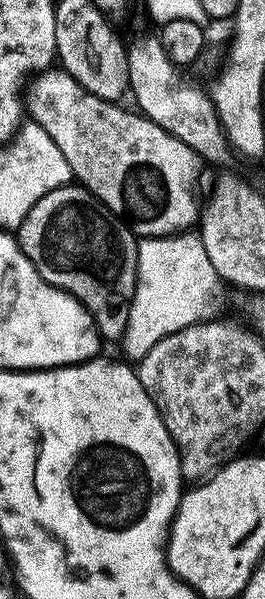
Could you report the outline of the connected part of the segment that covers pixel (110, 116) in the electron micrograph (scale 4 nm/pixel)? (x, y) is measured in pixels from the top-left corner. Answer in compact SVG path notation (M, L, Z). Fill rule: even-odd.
M62 70L40 73L30 83L25 96L30 119L57 142L61 154L65 154L65 162L69 162L72 177L118 216L136 237L174 236L198 221L201 204L198 199L195 201L195 183L199 180L201 161L198 154L181 142L181 138L173 138L173 134L161 130L157 122L138 111L122 108L122 103L89 94L85 86Z

